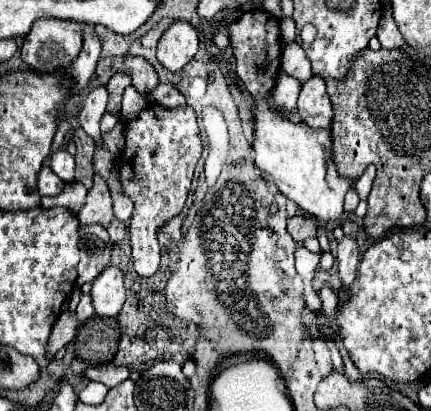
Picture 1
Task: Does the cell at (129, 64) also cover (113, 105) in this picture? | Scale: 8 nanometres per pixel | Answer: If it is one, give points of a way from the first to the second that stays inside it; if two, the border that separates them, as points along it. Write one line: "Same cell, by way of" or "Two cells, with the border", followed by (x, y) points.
Two cells, with the border (104, 85), (108, 83), (108, 81), (116, 73), (128, 74), (132, 78), (132, 84)

